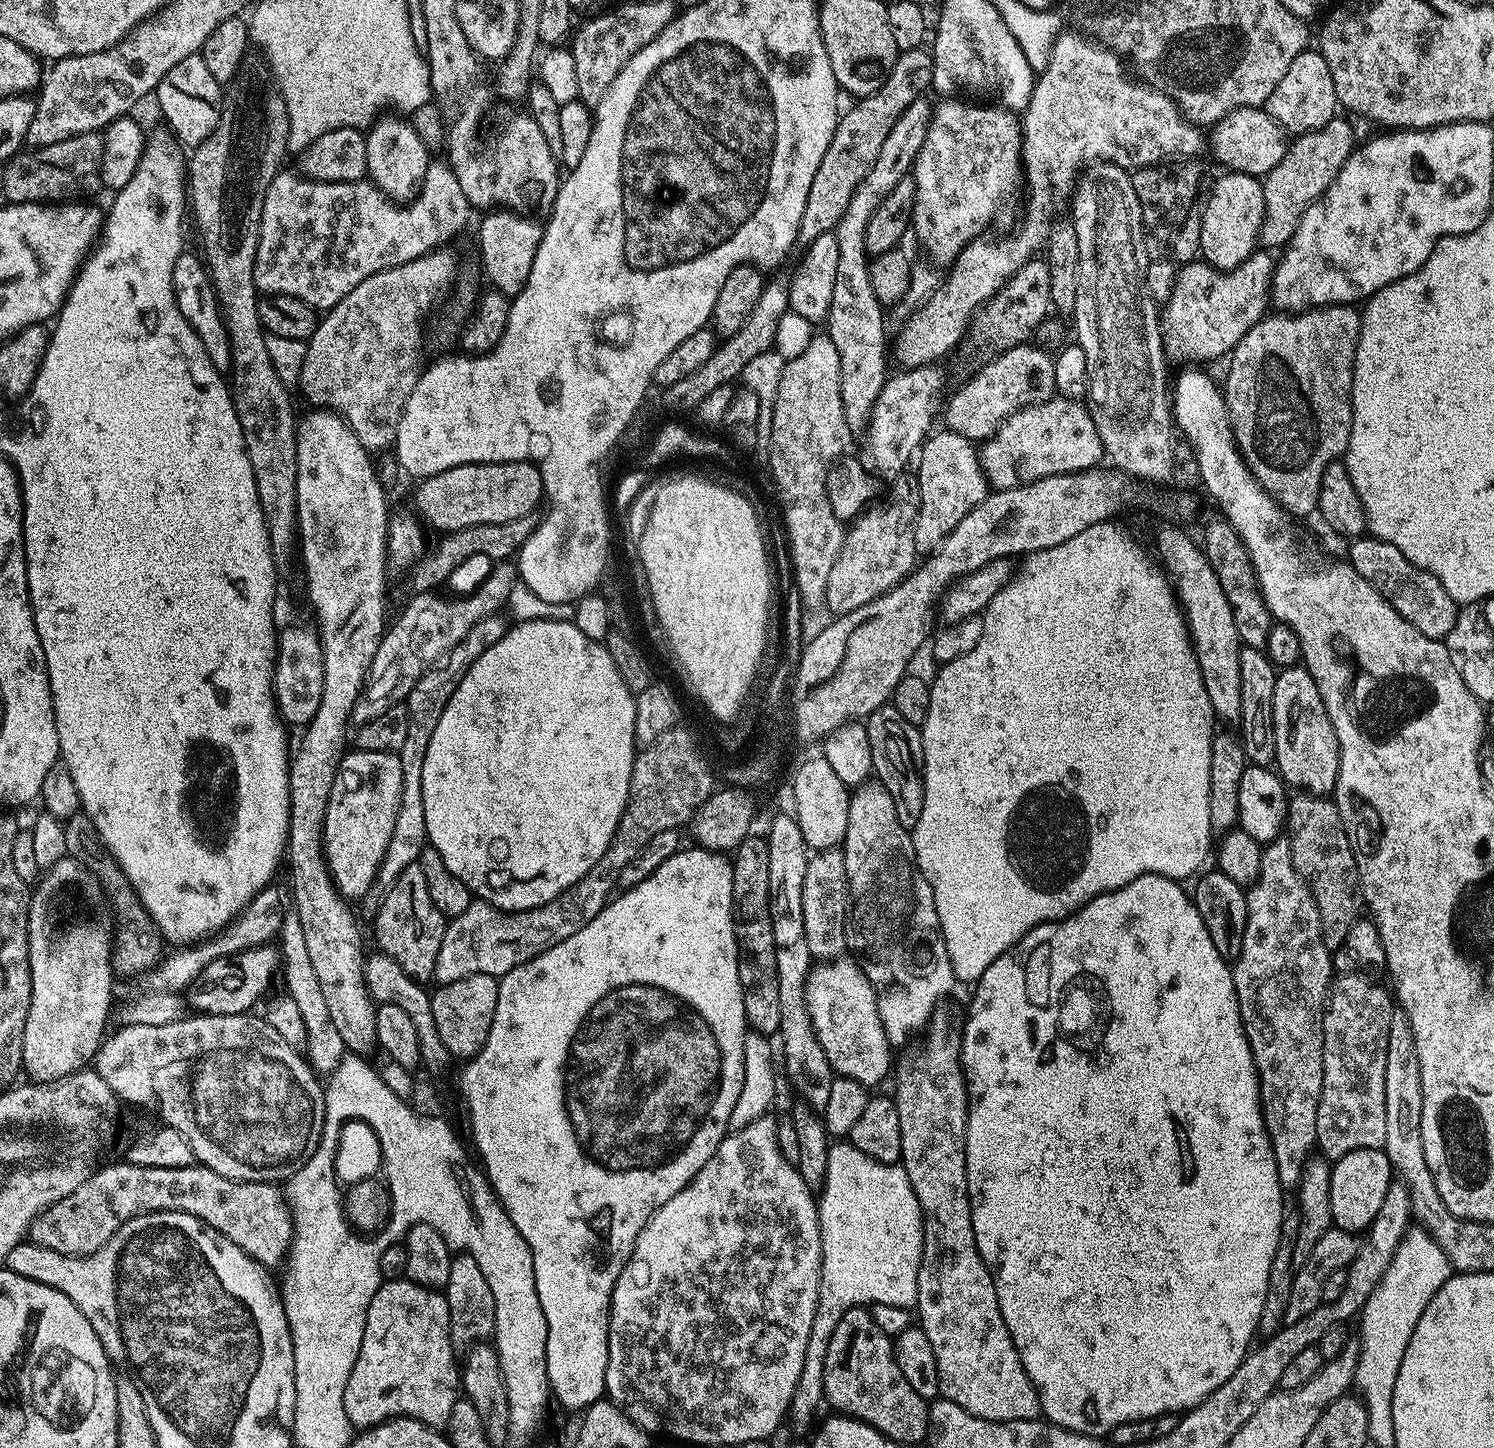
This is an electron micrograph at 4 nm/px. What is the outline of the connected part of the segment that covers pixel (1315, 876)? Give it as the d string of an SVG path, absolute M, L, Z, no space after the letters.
M1311 794L1293 795L1288 801L1286 832L1292 842L1294 866L1308 883L1318 906L1324 944L1329 950L1343 949L1346 934L1350 934L1350 926L1358 919L1356 900L1358 904L1360 875L1356 869L1353 837L1336 809L1335 799Z

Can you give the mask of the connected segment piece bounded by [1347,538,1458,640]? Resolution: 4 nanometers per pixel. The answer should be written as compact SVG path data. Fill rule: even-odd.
M1356 538L1349 544L1352 545L1348 548L1347 559L1354 566L1354 570L1358 570L1358 574L1362 574L1362 578L1366 578L1366 582L1370 582L1370 586L1374 586L1374 590L1378 590L1378 594L1384 596L1385 602L1394 606L1394 610L1398 610L1398 614L1402 614L1402 618L1406 618L1406 622L1410 622L1410 626L1422 630L1422 634L1426 634L1426 638L1444 640L1448 637L1450 630L1454 630L1458 605L1450 598L1450 594L1446 594L1442 582L1438 582L1438 578L1434 578L1434 574L1411 564L1402 554L1402 550L1398 550L1398 546L1390 546L1385 540Z

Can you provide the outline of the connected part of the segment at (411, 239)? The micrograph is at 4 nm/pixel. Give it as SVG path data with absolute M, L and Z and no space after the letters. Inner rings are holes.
M448 162L429 163L418 195L407 206L400 207L367 179L358 180L355 184L325 184L323 180L303 179L281 170L265 190L254 266L257 293L296 296L314 309L329 310L366 278L388 268L397 268L400 264L409 264L419 256L427 256L429 252L447 245L444 243L468 224L470 197L463 192Z

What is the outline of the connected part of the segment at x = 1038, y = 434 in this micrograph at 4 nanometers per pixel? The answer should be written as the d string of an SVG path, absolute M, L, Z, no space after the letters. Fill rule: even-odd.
M1053 398L1044 404L1022 408L1005 420L982 448L982 467L989 485L996 490L1017 488L1020 484L1029 484L1047 476L1095 469L1099 465L1096 463L1105 459L1105 452L1092 421L1092 413L1083 406L1075 400Z

